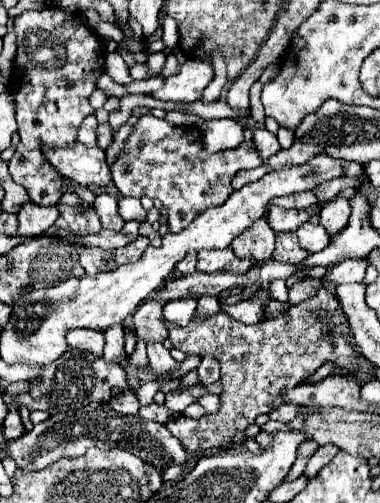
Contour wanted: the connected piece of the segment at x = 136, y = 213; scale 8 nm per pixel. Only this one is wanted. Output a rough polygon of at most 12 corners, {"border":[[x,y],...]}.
{"border":[[119,199],[123,221],[145,221],[147,211],[139,199]]}

